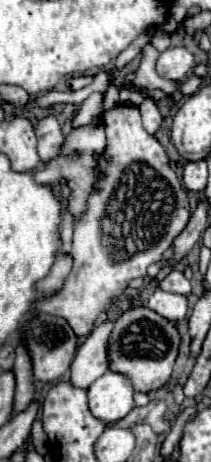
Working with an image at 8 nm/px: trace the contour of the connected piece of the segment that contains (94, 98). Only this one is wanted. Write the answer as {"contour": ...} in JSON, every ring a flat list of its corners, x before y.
{"contour":[[91,93,83,101,81,109,75,113,75,119,73,119,71,127,77,129,77,127,89,125,93,119,97,119,101,115,101,111,103,111,103,97,105,97,105,93]]}

